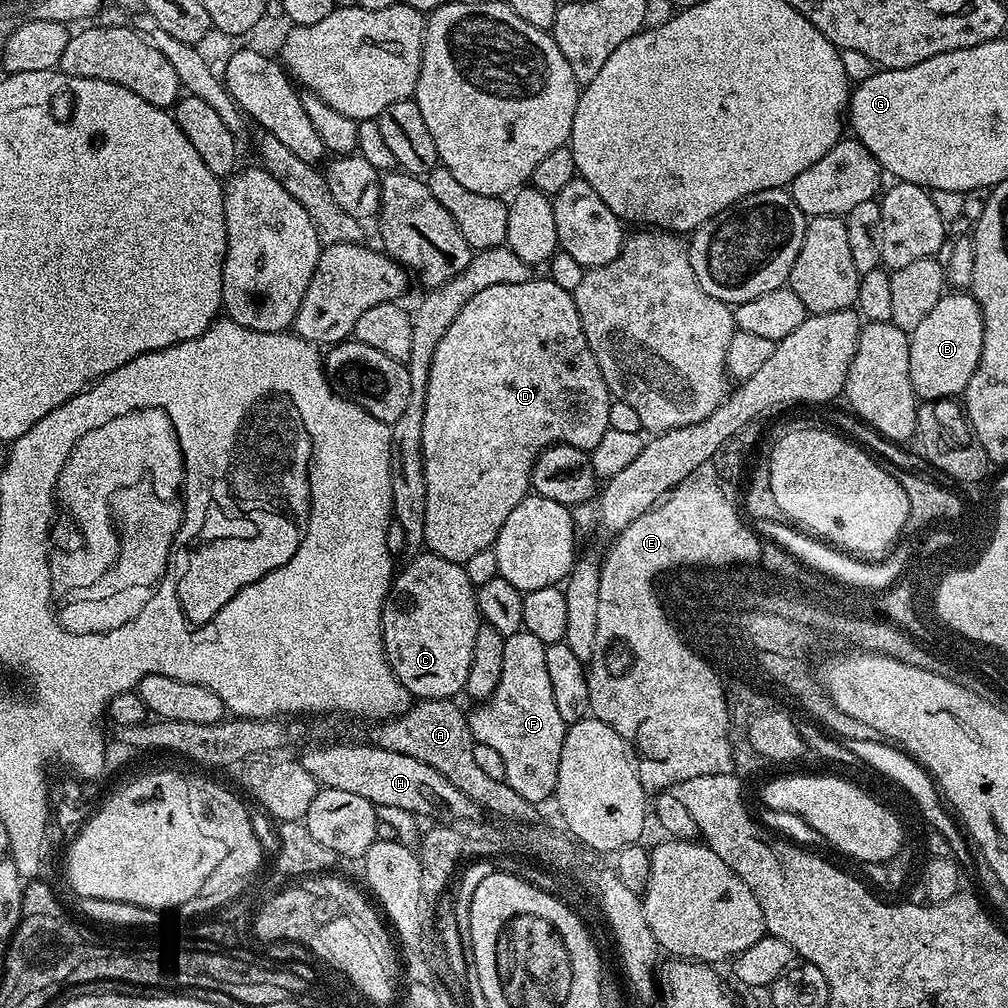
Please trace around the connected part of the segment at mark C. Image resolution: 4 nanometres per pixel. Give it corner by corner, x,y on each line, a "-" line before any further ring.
427,550
421,551
419,556
411,557
407,561
408,565
404,569
395,573
392,588
388,592
388,599
384,602
384,616
380,619
380,624
384,628
384,653
388,655
388,664
392,668
392,673
398,678
402,686
406,686
409,697
422,700
452,700
456,695
461,695
466,686
466,674
470,674
470,658
474,658
474,637
482,623
480,611
476,605
476,585
466,578
466,570
462,564
455,564
446,558
436,556

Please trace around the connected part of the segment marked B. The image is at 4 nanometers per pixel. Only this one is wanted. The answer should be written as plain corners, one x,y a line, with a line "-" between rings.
964,290
949,291
926,314
925,320
910,334
910,382
914,386
917,397
921,401
947,400
959,397
966,390
970,378
980,361
982,354
982,338
984,337
984,322
980,319
980,307
976,300

